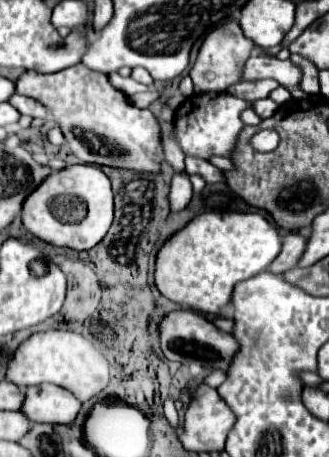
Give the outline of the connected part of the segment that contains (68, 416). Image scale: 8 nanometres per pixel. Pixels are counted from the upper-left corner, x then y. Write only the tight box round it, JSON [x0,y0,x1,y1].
[23,385,81,425]

